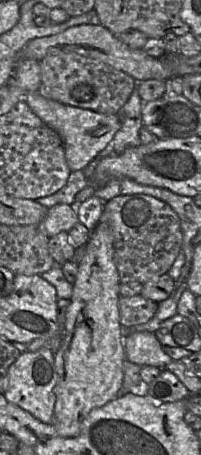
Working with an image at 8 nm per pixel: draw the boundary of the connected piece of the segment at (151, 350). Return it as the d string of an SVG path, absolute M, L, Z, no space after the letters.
M134 331L123 339L125 358L137 365L164 369L173 361L162 349L156 336L148 331Z

